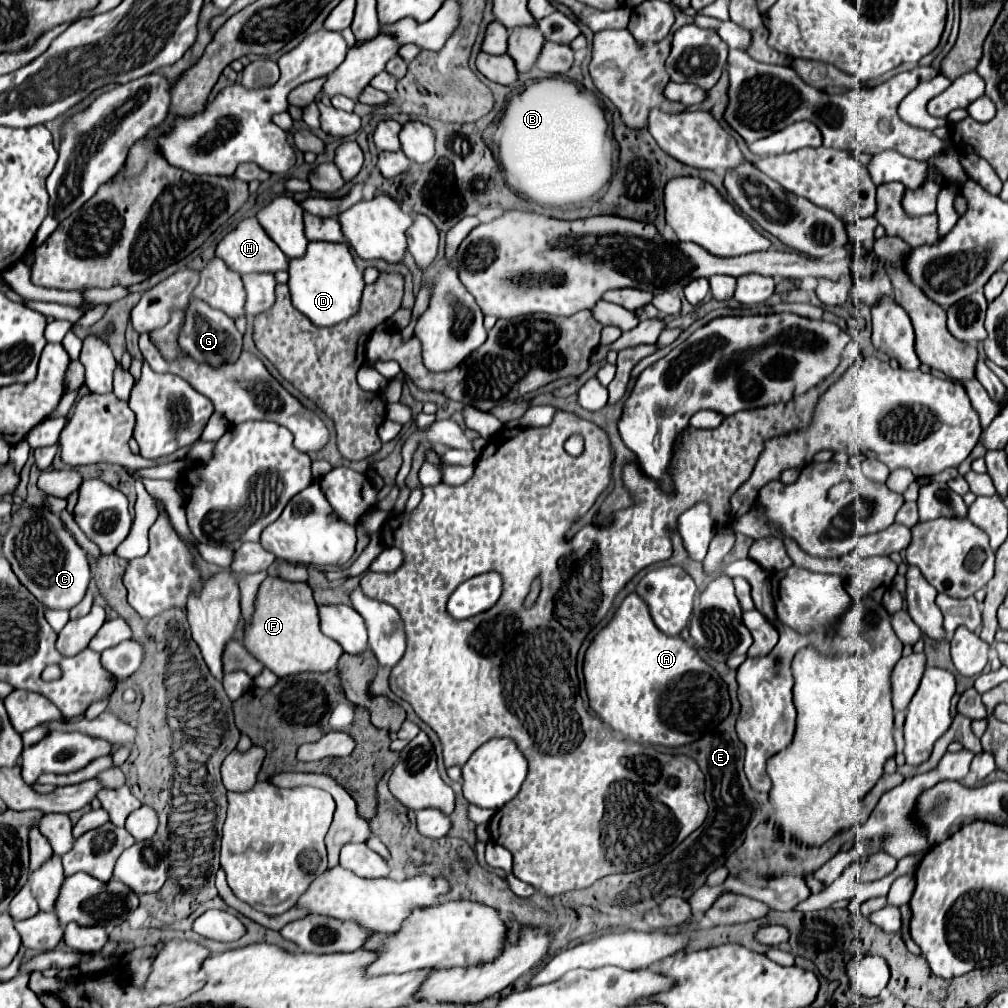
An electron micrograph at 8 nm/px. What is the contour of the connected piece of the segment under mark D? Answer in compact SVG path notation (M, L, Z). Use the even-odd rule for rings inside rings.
M311 242L307 256L289 262L289 290L293 306L315 326L333 326L359 312L365 282L347 244Z

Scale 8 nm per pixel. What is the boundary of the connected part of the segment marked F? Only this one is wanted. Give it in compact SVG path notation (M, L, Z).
M273 576L265 578L259 586L253 622L243 630L243 642L245 648L279 678L303 672L323 674L337 670L339 658L345 654L335 640L321 632L319 608L313 600L311 588L305 582L287 582Z

